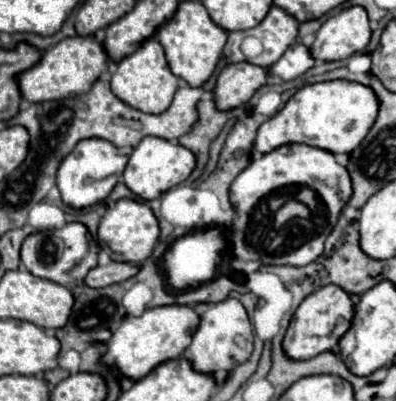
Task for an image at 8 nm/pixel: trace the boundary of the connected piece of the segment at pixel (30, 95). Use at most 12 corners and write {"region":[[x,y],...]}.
{"region":[[93,36],[65,38],[19,72],[31,104],[89,92],[107,68]]}

